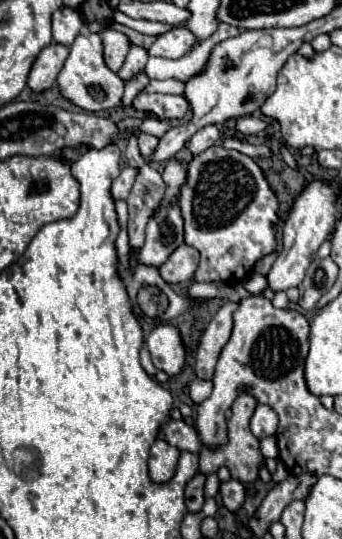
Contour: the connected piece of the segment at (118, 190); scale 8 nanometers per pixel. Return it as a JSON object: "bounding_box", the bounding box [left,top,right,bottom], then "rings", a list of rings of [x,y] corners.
{"bounding_box":[112,167,138,199],"rings":[[[124,167],[122,169],[122,173],[112,183],[112,195],[114,195],[114,199],[126,199],[128,197],[128,193],[130,193],[130,189],[134,185],[136,175],[138,175],[138,171],[134,167]]]}

